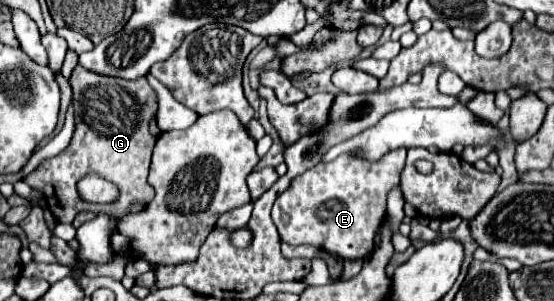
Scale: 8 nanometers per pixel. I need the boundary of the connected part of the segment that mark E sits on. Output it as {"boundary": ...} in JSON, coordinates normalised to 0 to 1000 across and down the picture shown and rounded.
{"boundary":[[[706,502],[691,542],[662,542],[637,515],[616,515],[536,581],[525,621],[493,681],[493,741],[507,801],[522,814],[565,814],[619,860],[659,860],[673,834],[673,787],[695,721],[699,641],[720,615],[720,568],[735,502]]]}

